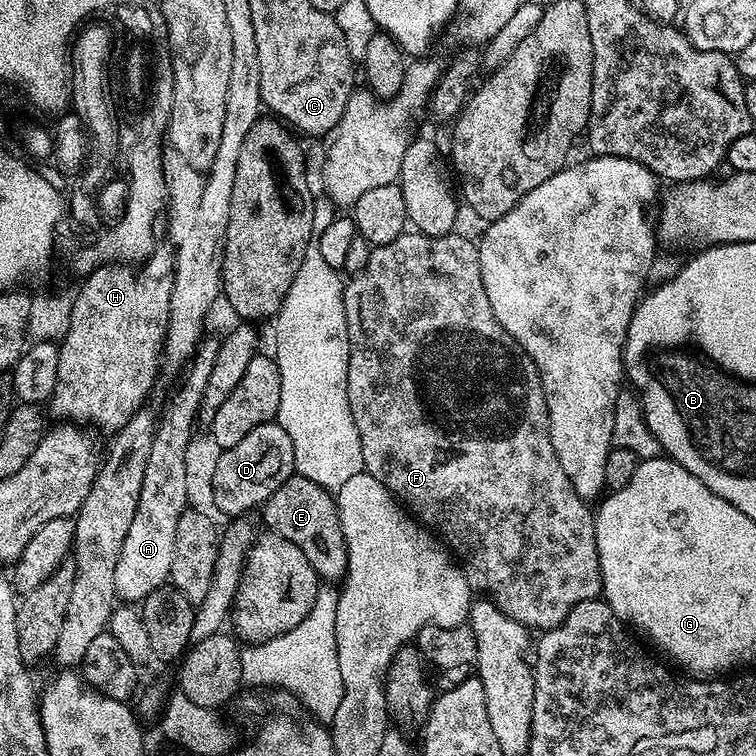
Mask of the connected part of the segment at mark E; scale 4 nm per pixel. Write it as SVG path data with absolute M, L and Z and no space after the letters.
M294 474L272 497L262 505L264 512L263 527L269 532L286 538L286 542L294 542L302 554L306 554L310 566L314 566L317 576L324 582L336 582L348 569L346 558L346 542L340 525L340 515L336 505L336 497L331 491L318 482L310 482L310 478Z

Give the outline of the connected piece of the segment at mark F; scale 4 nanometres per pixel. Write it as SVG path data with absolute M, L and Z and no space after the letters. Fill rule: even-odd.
M405 230L401 236L394 238L394 242L375 245L366 266L362 266L362 270L349 279L352 281L348 280L343 285L350 342L346 374L350 414L354 418L354 426L358 426L364 471L389 488L423 527L438 534L439 539L454 553L472 589L487 594L510 618L525 628L547 630L561 624L566 614L578 606L578 602L594 600L601 595L596 518L589 501L576 493L570 478L566 478L566 470L562 470L562 462L558 462L558 454L554 454L554 446L548 437L548 407L544 387L534 362L521 350L520 343L500 325L498 318L494 318L494 310L490 310L490 298L486 298L486 286L482 286L477 241L456 235L426 236L417 230Z

